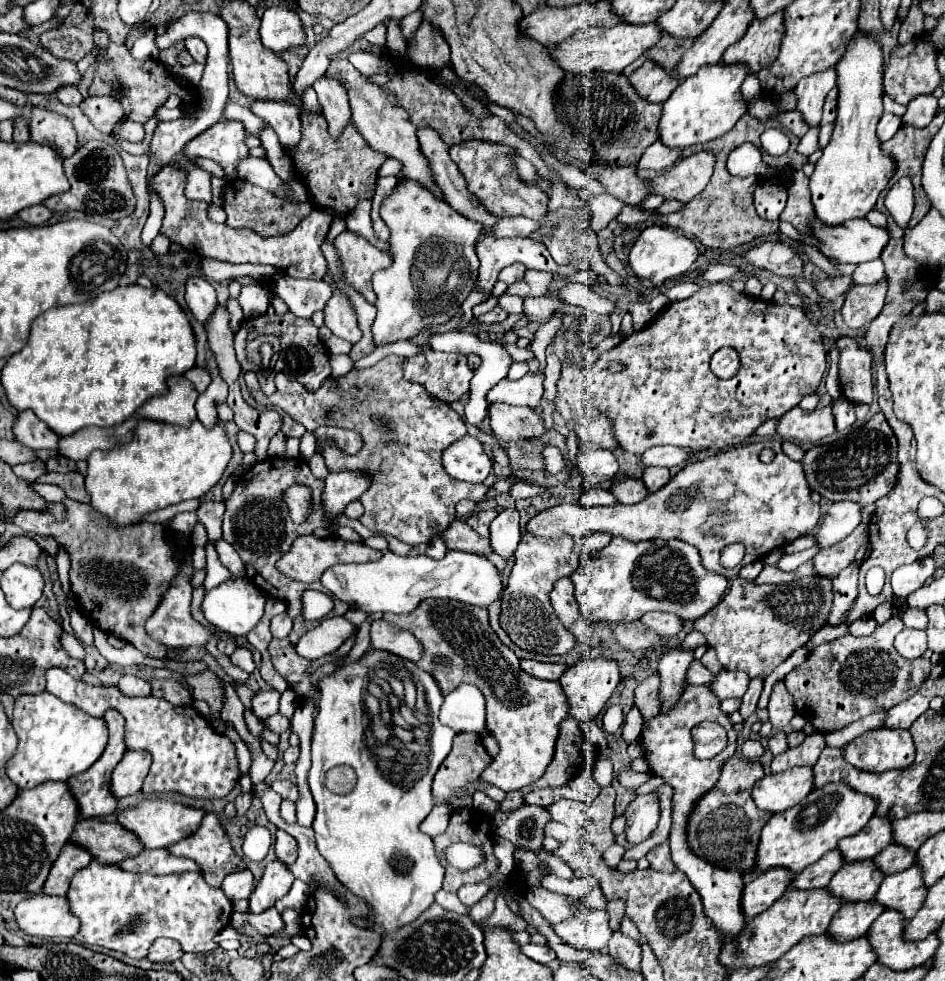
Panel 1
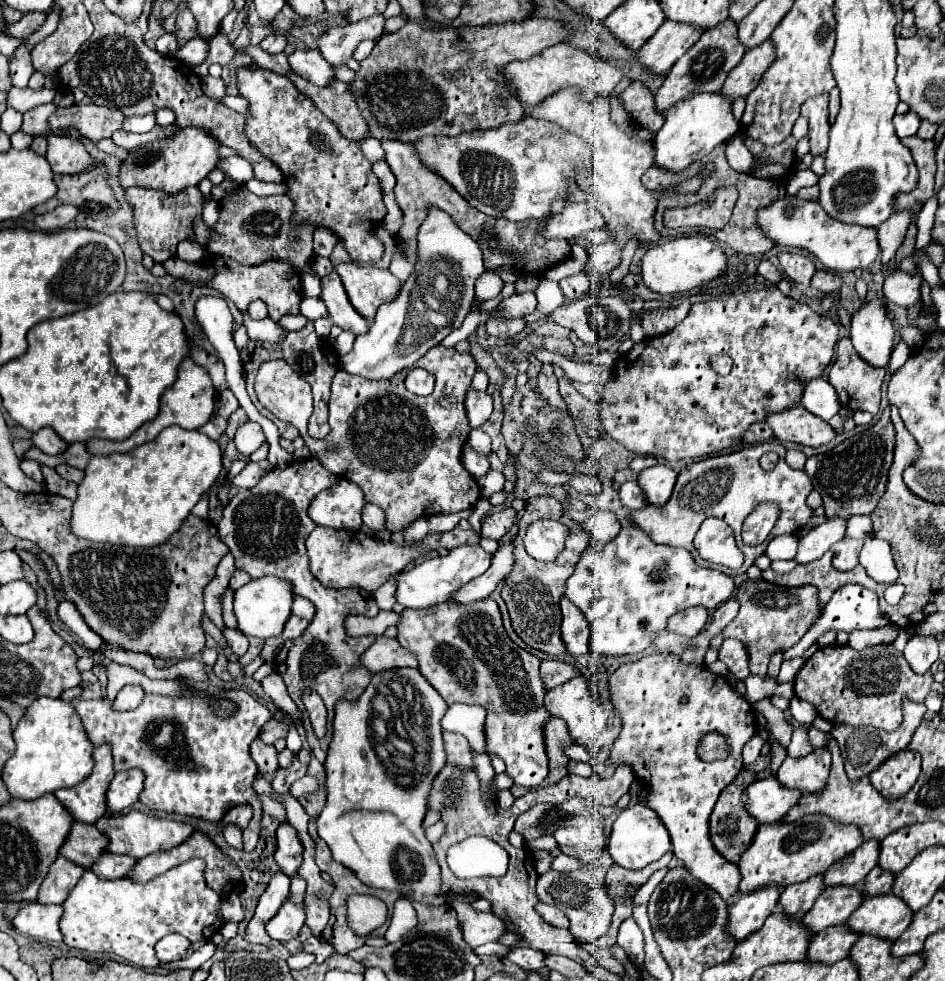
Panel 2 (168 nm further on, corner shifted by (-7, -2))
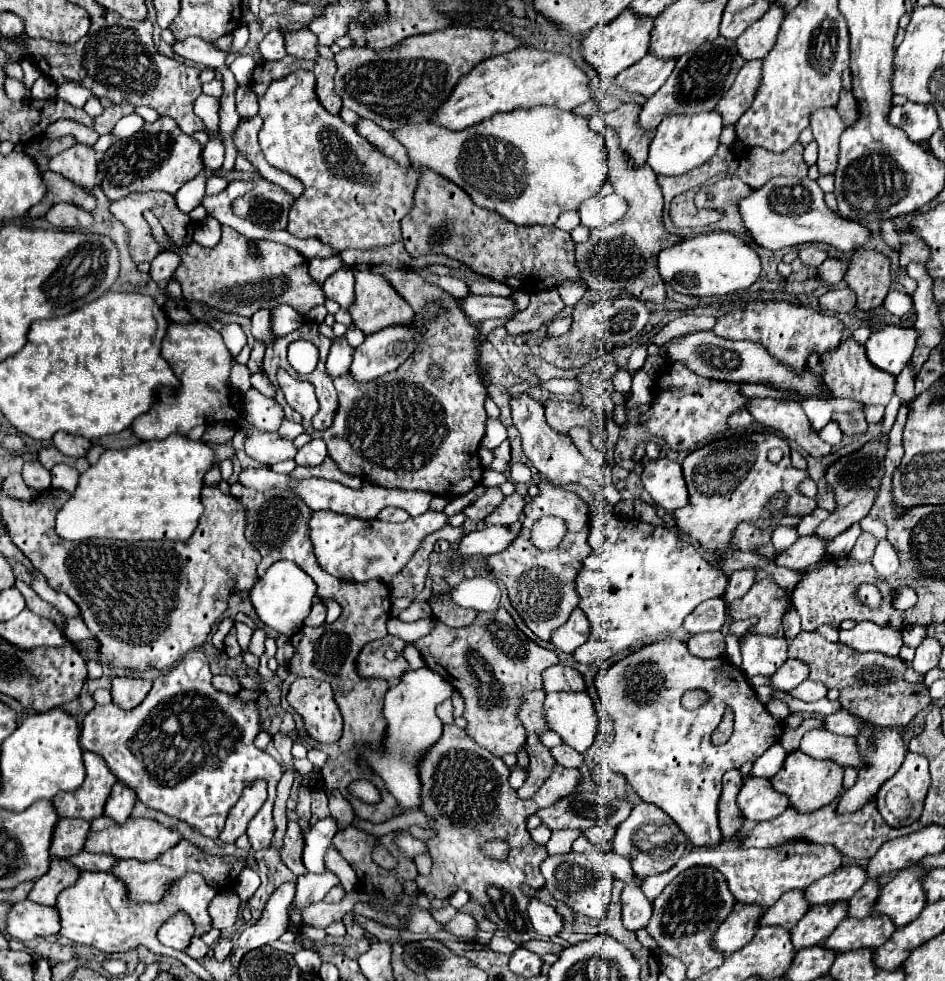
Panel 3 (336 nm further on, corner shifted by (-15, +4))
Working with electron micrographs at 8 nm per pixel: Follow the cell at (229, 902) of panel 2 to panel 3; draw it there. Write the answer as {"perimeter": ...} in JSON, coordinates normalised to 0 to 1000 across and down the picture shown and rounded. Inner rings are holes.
{"perimeter":[[[231,910],[220,927],[222,927],[220,931],[224,935],[224,945],[241,947],[252,937],[254,916],[252,916],[250,910],[246,910],[246,912],[243,910]]]}

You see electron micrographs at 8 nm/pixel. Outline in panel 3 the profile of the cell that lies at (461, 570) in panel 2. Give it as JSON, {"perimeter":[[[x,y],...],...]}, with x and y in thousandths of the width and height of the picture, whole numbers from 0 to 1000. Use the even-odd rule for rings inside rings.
{"perimeter":[[[516,535],[512,539],[504,539],[487,551],[487,568],[495,570],[495,568],[523,566],[523,564],[540,558],[540,554],[546,547],[548,547],[548,543],[535,535]]]}

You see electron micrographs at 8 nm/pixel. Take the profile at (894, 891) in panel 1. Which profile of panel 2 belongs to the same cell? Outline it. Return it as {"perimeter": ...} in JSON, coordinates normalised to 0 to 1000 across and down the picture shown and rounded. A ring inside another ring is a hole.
{"perimeter":[[[940,910],[916,914],[895,941],[899,947],[914,953],[919,951],[933,957],[950,957],[965,941],[965,935],[967,931],[957,920],[957,916]]]}

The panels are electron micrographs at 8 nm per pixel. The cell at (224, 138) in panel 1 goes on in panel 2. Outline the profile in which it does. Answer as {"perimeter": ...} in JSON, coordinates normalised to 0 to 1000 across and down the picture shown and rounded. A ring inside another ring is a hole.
{"perimeter":[[[195,129],[178,146],[163,144],[146,152],[140,152],[127,170],[127,187],[131,193],[148,189],[171,193],[176,197],[186,197],[195,191],[210,189],[214,182],[218,182],[218,178],[229,170],[233,150],[235,148],[229,146],[229,142],[220,138],[220,134],[212,129]]]}

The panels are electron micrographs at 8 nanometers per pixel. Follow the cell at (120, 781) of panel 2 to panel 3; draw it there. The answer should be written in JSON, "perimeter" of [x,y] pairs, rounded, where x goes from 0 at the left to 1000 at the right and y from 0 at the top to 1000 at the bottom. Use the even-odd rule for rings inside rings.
{"perimeter":[[[123,796],[119,802],[119,808],[112,817],[110,831],[121,835],[123,839],[131,839],[138,833],[142,819],[144,819],[144,808],[140,804],[135,804],[129,796]]]}

